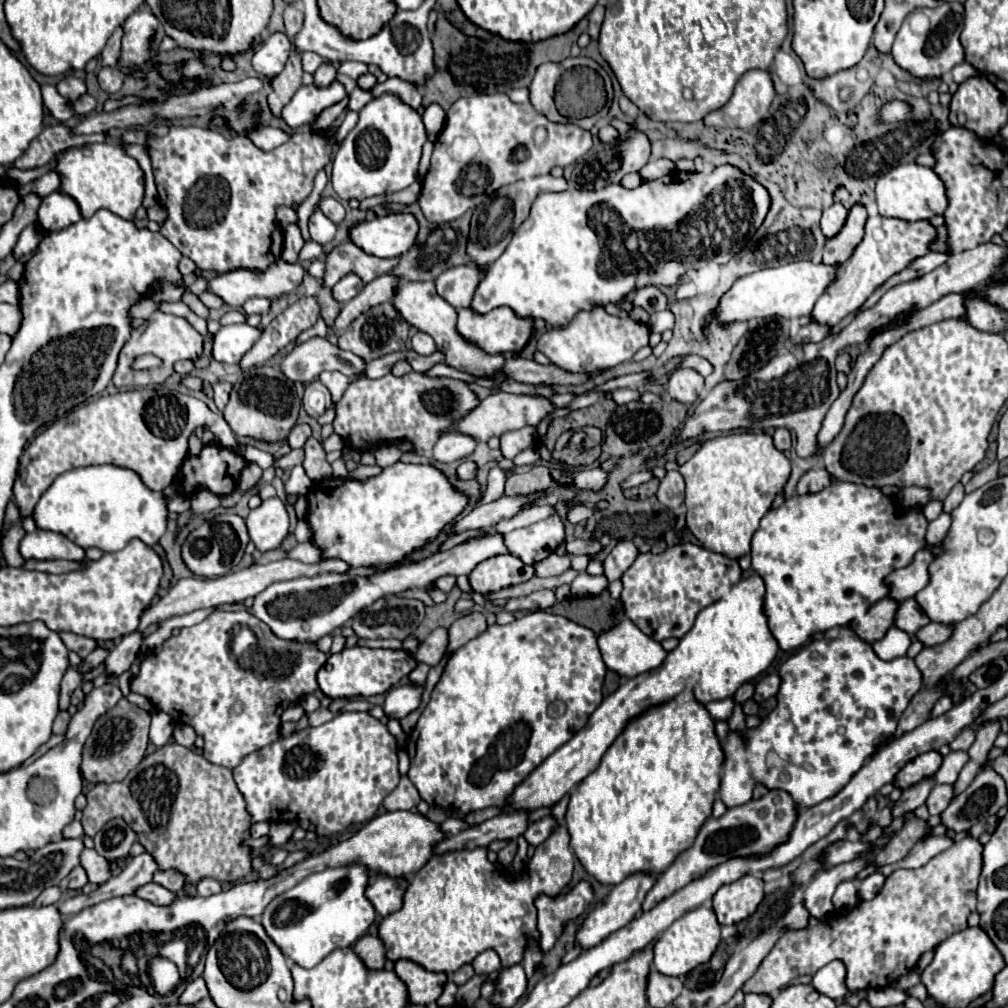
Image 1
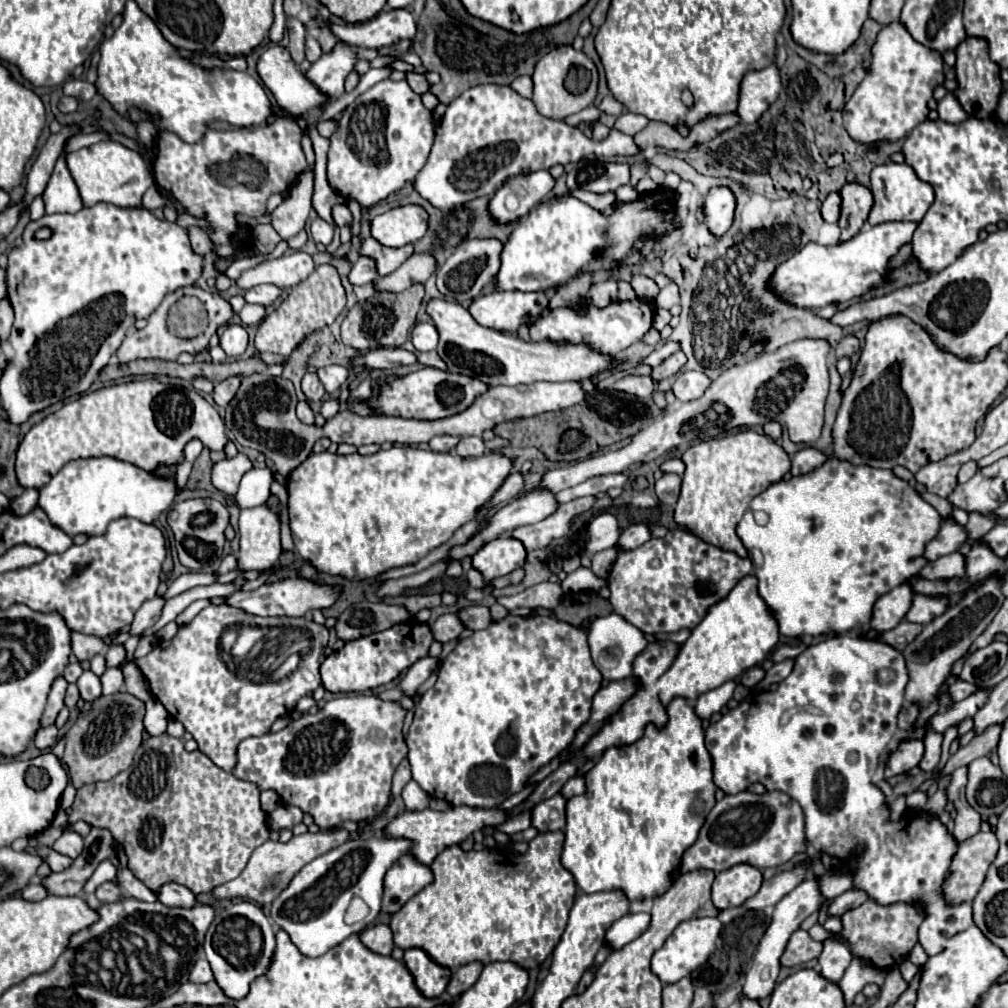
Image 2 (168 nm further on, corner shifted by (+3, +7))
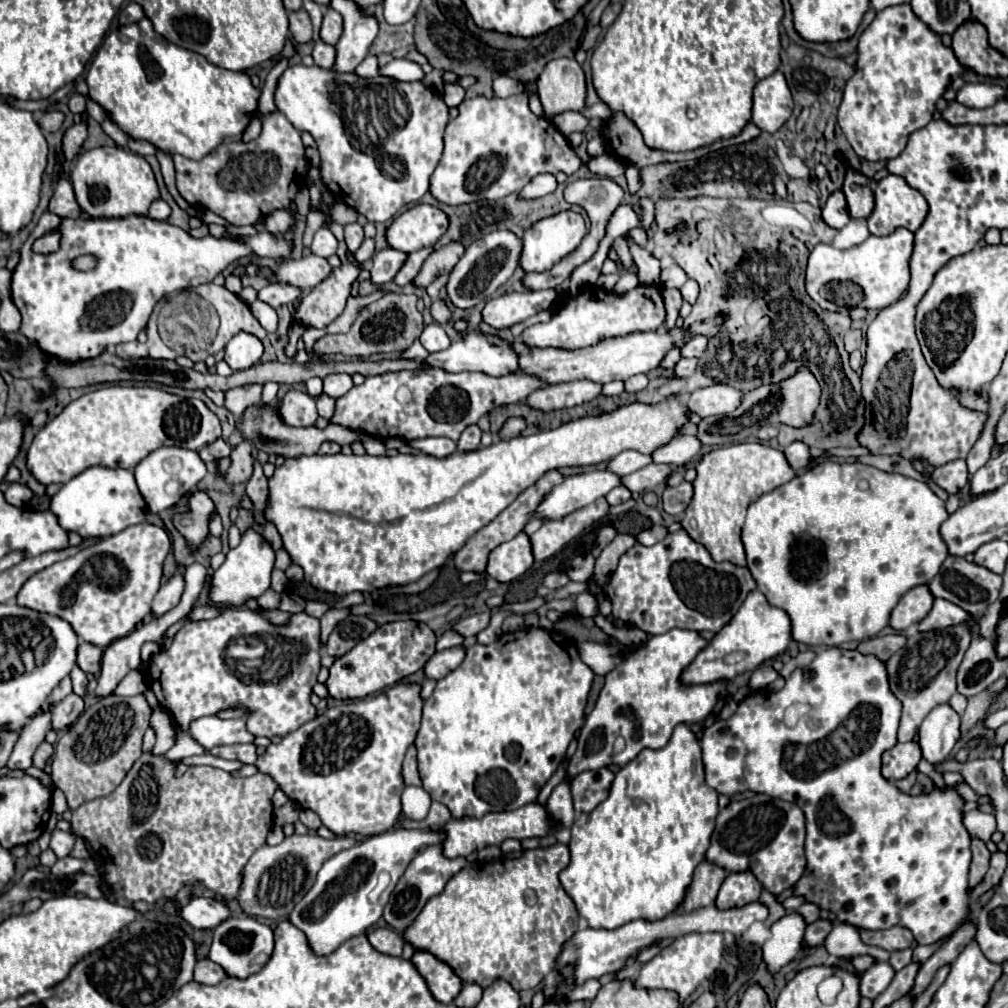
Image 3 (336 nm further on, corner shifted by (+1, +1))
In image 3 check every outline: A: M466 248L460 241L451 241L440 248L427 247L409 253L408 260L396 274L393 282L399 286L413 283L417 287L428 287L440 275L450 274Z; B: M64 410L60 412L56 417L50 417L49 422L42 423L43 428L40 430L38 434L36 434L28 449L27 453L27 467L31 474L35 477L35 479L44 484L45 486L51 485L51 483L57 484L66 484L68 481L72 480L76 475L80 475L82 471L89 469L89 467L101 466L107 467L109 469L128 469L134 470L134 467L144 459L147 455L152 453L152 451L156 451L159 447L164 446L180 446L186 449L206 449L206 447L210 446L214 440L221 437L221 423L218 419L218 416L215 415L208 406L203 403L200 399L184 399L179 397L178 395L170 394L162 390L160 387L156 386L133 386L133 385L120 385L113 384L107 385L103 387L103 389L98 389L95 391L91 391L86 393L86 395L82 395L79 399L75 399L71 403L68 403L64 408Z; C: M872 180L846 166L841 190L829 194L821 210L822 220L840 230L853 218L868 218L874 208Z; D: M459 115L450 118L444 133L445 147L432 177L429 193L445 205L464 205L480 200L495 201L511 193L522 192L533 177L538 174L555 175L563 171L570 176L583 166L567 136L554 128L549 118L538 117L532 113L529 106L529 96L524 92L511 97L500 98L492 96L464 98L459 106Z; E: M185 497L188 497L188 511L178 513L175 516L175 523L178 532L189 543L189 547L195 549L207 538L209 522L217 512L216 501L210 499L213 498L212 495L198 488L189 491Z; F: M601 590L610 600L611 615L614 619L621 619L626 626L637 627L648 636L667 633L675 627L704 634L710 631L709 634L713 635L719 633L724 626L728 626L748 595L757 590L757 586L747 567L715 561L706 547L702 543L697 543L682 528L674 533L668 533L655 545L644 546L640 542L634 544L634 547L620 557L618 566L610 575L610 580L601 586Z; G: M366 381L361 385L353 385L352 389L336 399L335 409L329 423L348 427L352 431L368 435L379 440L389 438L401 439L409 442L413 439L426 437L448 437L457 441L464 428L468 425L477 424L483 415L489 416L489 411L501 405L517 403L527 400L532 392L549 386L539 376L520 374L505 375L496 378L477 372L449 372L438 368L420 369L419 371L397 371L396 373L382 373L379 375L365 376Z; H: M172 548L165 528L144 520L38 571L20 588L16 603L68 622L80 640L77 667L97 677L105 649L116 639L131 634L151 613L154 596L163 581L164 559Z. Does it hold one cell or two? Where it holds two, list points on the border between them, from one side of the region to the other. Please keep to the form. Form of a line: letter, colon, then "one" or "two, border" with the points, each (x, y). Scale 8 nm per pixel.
A: two, border (435, 248), (425, 259), (417, 275), (412, 280), (413, 282)
B: one
C: two, border (841, 190), (845, 196), (847, 210), (852, 216)
D: one
E: one
F: one
G: one
H: two, border (80, 641), (83, 639), (90, 642), (103, 651)

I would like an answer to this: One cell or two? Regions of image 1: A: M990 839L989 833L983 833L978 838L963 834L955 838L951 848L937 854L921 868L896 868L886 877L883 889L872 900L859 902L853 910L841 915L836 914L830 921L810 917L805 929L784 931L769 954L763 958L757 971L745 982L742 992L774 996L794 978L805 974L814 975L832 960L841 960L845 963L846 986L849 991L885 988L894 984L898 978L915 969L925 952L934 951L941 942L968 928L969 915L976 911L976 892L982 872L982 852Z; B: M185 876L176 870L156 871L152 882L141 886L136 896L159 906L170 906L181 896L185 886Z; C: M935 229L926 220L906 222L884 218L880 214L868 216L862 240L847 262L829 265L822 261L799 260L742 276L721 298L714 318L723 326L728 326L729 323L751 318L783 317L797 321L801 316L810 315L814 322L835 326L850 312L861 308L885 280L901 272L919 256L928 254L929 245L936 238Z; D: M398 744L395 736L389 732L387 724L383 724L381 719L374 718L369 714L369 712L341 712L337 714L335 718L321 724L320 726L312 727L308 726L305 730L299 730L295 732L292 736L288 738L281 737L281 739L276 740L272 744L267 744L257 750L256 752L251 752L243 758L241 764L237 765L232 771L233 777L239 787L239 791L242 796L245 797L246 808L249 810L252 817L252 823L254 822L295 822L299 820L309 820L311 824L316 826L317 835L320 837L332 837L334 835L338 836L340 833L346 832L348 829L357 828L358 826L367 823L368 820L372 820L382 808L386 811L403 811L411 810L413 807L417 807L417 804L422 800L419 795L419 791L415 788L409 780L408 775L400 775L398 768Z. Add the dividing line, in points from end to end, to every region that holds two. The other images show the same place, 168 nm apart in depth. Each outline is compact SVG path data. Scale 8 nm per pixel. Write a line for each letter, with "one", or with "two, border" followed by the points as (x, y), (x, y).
A: one
B: two, border (152, 881), (174, 891), (178, 896)
C: two, border (841, 265), (836, 272), (835, 278), (816, 300), (810, 314)
D: two, border (400, 775), (398, 784), (383, 799), (382, 807)

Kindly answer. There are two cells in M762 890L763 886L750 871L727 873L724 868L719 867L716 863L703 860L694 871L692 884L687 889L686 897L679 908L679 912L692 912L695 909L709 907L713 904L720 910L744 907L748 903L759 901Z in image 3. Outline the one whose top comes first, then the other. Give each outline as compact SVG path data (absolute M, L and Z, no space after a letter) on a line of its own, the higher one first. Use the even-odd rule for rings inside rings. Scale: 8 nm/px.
M701 861L694 871L692 884L687 889L679 912L692 912L695 909L715 904L719 889L727 874L725 869L716 863Z
M750 871L729 872L722 882L715 901L720 910L744 907L759 901L763 886Z

